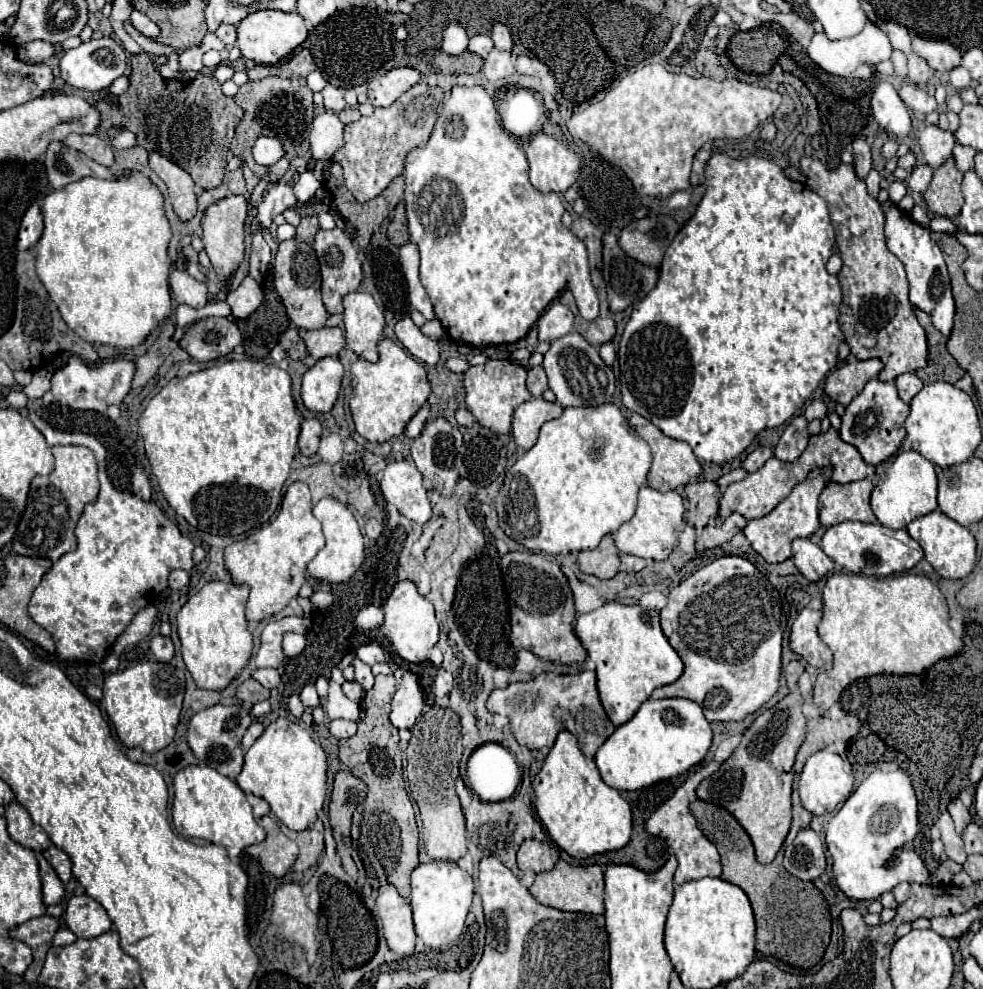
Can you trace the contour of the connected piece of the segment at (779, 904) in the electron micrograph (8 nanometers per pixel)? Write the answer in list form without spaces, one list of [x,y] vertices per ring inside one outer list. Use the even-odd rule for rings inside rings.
[[[695,800],[691,802],[689,810],[695,816],[699,830],[719,850],[723,864],[721,878],[743,888],[743,892],[751,900],[757,922],[757,950],[801,970],[809,970],[811,966],[815,966],[823,958],[831,937],[831,914],[821,890],[815,888],[813,882],[803,882],[791,876],[783,868],[781,856],[777,856],[771,864],[759,864],[747,832],[723,808],[703,800]]]

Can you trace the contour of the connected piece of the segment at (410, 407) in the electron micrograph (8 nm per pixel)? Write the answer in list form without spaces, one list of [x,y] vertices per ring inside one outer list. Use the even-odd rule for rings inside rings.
[[[383,338],[379,342],[379,362],[371,364],[359,358],[351,366],[351,376],[353,376],[351,382],[353,396],[349,406],[351,406],[355,430],[369,442],[381,444],[387,442],[389,438],[401,436],[407,422],[417,414],[417,410],[431,394],[425,368],[391,338]]]

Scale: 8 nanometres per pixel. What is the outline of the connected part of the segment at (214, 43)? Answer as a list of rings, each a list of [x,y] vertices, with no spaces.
[[[207,32],[205,38],[203,38],[203,42],[192,48],[197,48],[197,50],[201,50],[201,54],[205,54],[205,52],[211,50],[211,48],[223,48],[223,46],[225,46],[225,44],[223,44],[223,42],[221,42],[213,32]]]

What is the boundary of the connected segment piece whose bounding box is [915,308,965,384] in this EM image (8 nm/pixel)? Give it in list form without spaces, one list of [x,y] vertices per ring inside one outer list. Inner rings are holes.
[[[915,308],[915,316],[917,316],[919,324],[925,328],[927,342],[929,342],[929,362],[927,362],[925,368],[917,370],[917,376],[925,384],[931,384],[931,382],[937,382],[937,380],[955,384],[965,374],[965,370],[947,352],[947,348],[945,348],[947,338],[941,332],[937,332],[937,328],[933,328],[931,316],[927,312]]]

